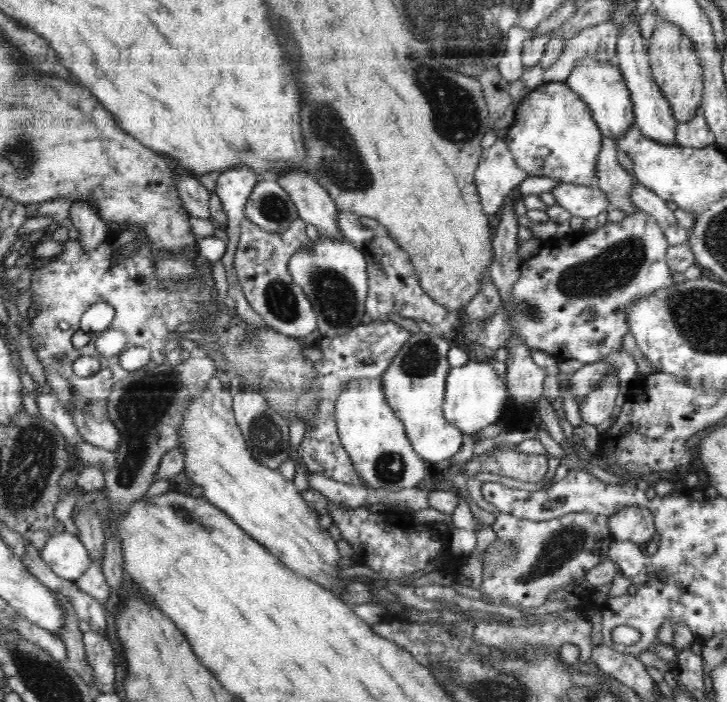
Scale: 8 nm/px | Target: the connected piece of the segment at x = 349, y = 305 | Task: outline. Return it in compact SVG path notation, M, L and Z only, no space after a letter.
M327 236L310 242L310 246L296 250L288 262L288 272L292 281L302 287L302 291L312 303L317 318L317 328L323 336L332 337L346 334L362 323L367 312L368 271L364 253L348 240L336 240Z

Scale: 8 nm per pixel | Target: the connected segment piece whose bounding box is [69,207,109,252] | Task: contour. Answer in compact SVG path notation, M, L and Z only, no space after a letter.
M70 208L69 216L73 226L78 230L77 240L85 252L98 248L102 242L107 240L109 234L104 224L100 224L100 220L96 220L96 216L88 212L88 208Z

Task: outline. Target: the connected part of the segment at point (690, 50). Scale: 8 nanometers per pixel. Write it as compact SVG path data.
M660 18L660 22L650 36L647 53L652 77L660 87L661 94L669 102L673 117L678 122L686 122L694 118L694 114L701 107L704 96L704 74L690 37L683 34L675 24Z

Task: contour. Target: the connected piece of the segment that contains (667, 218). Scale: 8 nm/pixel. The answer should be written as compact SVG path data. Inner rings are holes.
M636 182L633 184L630 196L632 204L636 205L638 210L650 213L656 219L658 226L663 229L677 224L674 212L668 208L666 200L657 195L651 188Z

